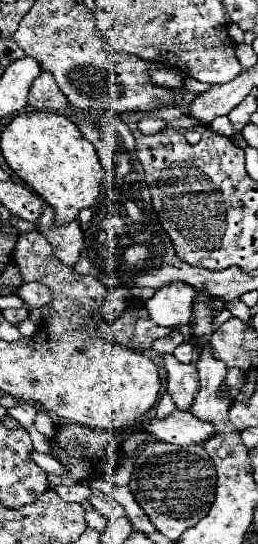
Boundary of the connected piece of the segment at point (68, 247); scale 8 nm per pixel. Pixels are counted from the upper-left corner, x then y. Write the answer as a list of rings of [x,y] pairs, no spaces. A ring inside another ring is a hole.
[[[48,205],[42,209],[42,217],[38,221],[38,231],[50,241],[54,247],[54,255],[68,265],[78,263],[80,253],[84,249],[84,236],[78,223],[78,219],[66,223],[66,225],[56,225],[54,219],[54,209]]]

